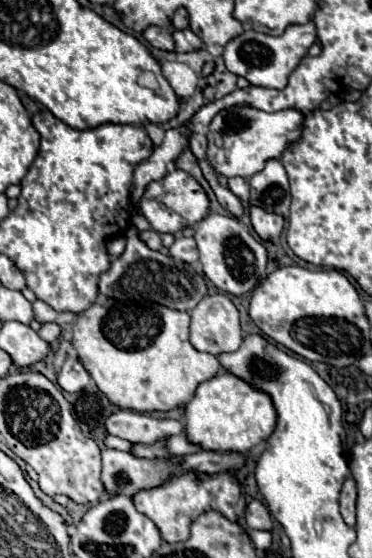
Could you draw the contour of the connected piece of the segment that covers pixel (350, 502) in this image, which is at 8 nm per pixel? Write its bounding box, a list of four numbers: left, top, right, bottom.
[340,477,356,527]

